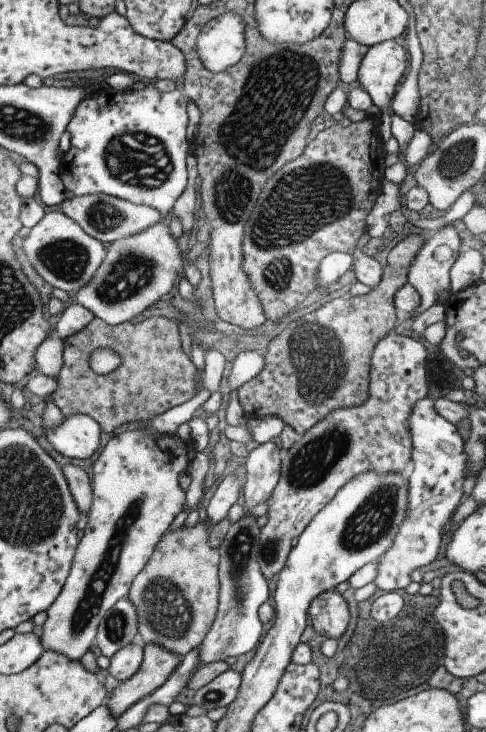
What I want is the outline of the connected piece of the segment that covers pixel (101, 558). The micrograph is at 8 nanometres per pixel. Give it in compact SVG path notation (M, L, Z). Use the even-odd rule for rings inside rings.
M141 426L139 429L127 430L119 435L115 435L114 438L111 438L104 446L102 454L98 456L98 460L94 462L94 472L92 472L92 491L93 491L93 502L90 506L90 516L88 516L88 525L84 529L84 537L79 541L78 547L76 548L76 553L72 562L72 568L70 568L70 573L68 578L66 578L66 583L62 588L60 594L50 608L48 608L48 619L44 622L42 626L42 644L44 644L45 650L54 650L58 654L66 654L66 658L70 660L81 660L82 656L85 656L90 650L90 647L95 643L96 634L98 633L98 628L100 625L100 620L102 616L122 598L127 599L128 592L130 592L130 586L134 581L134 578L144 570L148 560L152 557L160 538L171 529L171 525L176 520L176 516L185 509L185 491L182 490L180 486L180 474L184 470L188 471L190 463L192 461L192 450L186 445L176 433L175 434L163 434L165 435L162 438L155 438L151 430L146 426Z

